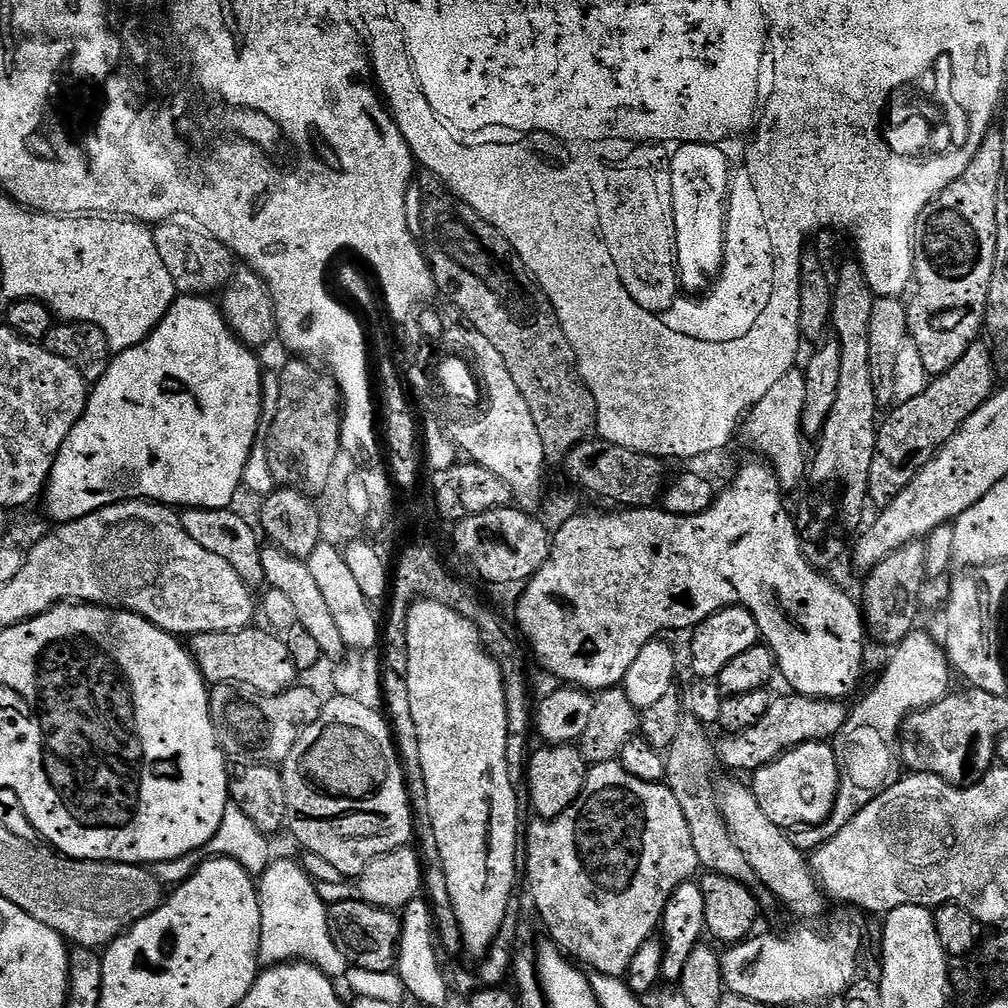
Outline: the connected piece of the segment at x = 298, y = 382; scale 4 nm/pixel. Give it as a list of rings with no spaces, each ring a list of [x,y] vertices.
[[[292,358],[284,369],[279,369],[281,393],[277,410],[270,417],[272,425],[266,428],[266,445],[270,471],[277,485],[298,488],[309,494],[321,494],[326,490],[334,458],[342,451],[342,397],[335,376],[327,371],[319,372],[312,364],[315,363],[304,358]]]

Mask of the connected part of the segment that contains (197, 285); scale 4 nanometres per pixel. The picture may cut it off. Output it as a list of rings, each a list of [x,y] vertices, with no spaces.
[[[162,222],[153,229],[153,232],[158,254],[162,255],[162,260],[174,280],[177,293],[207,296],[219,293],[232,280],[236,269],[235,256],[228,247],[209,233],[196,228],[192,230],[176,223],[180,222]]]

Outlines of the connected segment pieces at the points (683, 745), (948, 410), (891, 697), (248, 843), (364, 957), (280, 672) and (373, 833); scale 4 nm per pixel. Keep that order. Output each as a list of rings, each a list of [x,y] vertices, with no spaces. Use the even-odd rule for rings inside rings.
[[[685,714],[682,726],[678,726],[674,742],[666,749],[666,783],[674,798],[678,798],[682,814],[686,814],[686,826],[690,826],[690,838],[694,842],[694,854],[698,854],[700,868],[752,886],[757,883],[756,874],[735,844],[716,801],[716,785],[712,771],[718,768],[718,761],[713,737],[708,737],[708,732],[709,729],[701,724],[698,718]]]
[[[983,342],[972,344],[946,374],[929,379],[918,398],[896,404],[885,420],[883,417],[876,433],[874,462],[870,462],[868,475],[868,500],[876,503],[877,509],[894,502],[894,498],[898,498],[898,494],[902,494],[902,490],[906,490],[906,486],[910,486],[916,475],[936,457],[936,451],[954,438],[962,422],[992,397],[997,387],[995,363],[994,352],[992,354]]]
[[[912,631],[901,644],[895,645],[893,652],[896,653],[889,658],[888,665],[885,666],[884,673],[880,676],[880,681],[857,702],[856,709],[853,707],[849,711],[844,729],[835,736],[834,747],[841,771],[840,795],[834,802],[834,810],[830,810],[827,820],[823,820],[821,824],[803,824],[800,828],[793,828],[788,832],[790,842],[794,842],[794,846],[798,846],[800,852],[811,853],[830,838],[834,838],[834,834],[838,834],[838,830],[846,826],[846,822],[853,820],[862,807],[860,802],[854,802],[854,798],[867,799],[869,794],[877,793],[888,786],[893,779],[892,770],[896,764],[896,752],[892,749],[892,739],[895,738],[896,731],[905,727],[911,713],[918,712],[922,708],[929,708],[934,702],[950,694],[951,688],[948,687],[952,684],[954,672],[950,667],[949,657],[939,643],[936,645],[936,640],[930,633],[920,631]]]
[[[229,803],[226,814],[222,818],[222,826],[218,826],[218,834],[214,834],[214,838],[210,838],[210,842],[206,842],[206,846],[202,846],[190,854],[182,854],[182,858],[151,865],[150,871],[161,885],[175,886],[191,878],[205,860],[217,860],[218,857],[225,856],[231,860],[237,860],[252,877],[259,878],[272,865],[274,859],[274,853],[272,853],[271,846],[268,845],[268,840],[269,837],[262,830],[258,830],[258,826],[237,804]]]
[[[359,898],[340,900],[328,910],[328,925],[338,950],[353,968],[390,972],[397,967],[397,953],[400,950],[401,917],[395,911],[376,908]]]
[[[249,626],[239,632],[203,632],[191,637],[190,651],[204,679],[214,686],[241,684],[268,696],[293,687],[297,681],[295,678],[298,677],[298,669],[290,658],[287,643],[279,635],[264,630]]]
[[[333,695],[333,700],[323,701],[318,722],[311,724],[308,729],[294,742],[294,750],[284,759],[282,771],[284,773],[284,793],[286,794],[286,806],[288,807],[287,827],[292,827],[292,832],[296,835],[296,840],[308,852],[313,852],[324,864],[329,864],[336,872],[341,872],[344,876],[359,877],[362,870],[374,858],[386,854],[395,848],[405,847],[413,839],[414,829],[412,827],[412,803],[408,801],[408,784],[404,781],[404,768],[400,764],[400,756],[396,753],[396,742],[392,738],[392,729],[385,717],[380,716],[368,704],[363,704],[356,696]]]

